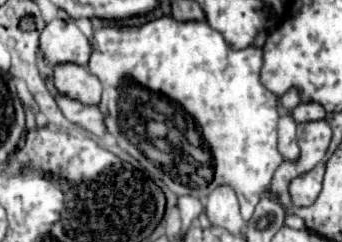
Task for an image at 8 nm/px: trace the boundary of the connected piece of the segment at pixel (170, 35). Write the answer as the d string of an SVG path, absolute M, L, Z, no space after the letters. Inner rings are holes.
M169 16L153 20L141 28L105 26L95 30L89 40L93 54L87 68L103 84L103 100L99 108L119 146L129 154L133 152L133 144L123 140L123 132L119 132L117 126L119 84L123 84L123 78L131 78L143 88L160 92L177 102L189 116L193 116L211 152L213 178L209 182L193 180L191 176L183 180L157 170L159 180L179 196L189 194L197 198L213 192L217 184L227 184L239 198L243 218L249 220L265 188L271 184L275 170L283 162L283 156L277 150L279 100L259 82L263 50L255 46L233 50L207 22L179 22Z

